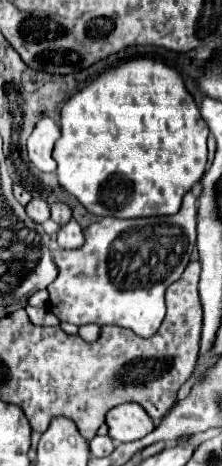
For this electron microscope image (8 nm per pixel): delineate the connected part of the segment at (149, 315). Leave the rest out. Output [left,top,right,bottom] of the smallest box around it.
[49,191,197,337]

